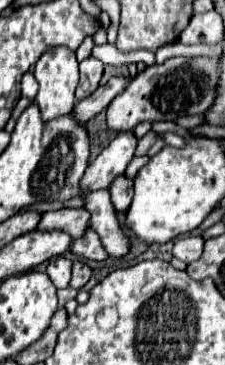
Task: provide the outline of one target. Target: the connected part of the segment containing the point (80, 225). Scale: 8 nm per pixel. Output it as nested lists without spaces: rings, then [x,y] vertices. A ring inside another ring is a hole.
[[[67,207],[57,211],[45,211],[37,225],[39,231],[65,231],[73,239],[81,237],[87,227],[89,227],[87,209],[67,209]]]

